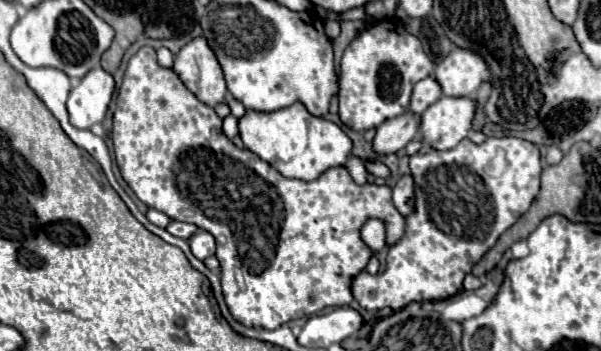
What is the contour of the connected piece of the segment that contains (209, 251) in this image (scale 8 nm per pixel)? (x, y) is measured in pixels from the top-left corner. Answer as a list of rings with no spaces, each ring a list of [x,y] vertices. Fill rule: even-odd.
[[[197,230],[197,234],[193,234],[193,238],[189,238],[189,246],[197,260],[205,260],[207,256],[215,254],[215,240],[205,230]]]

